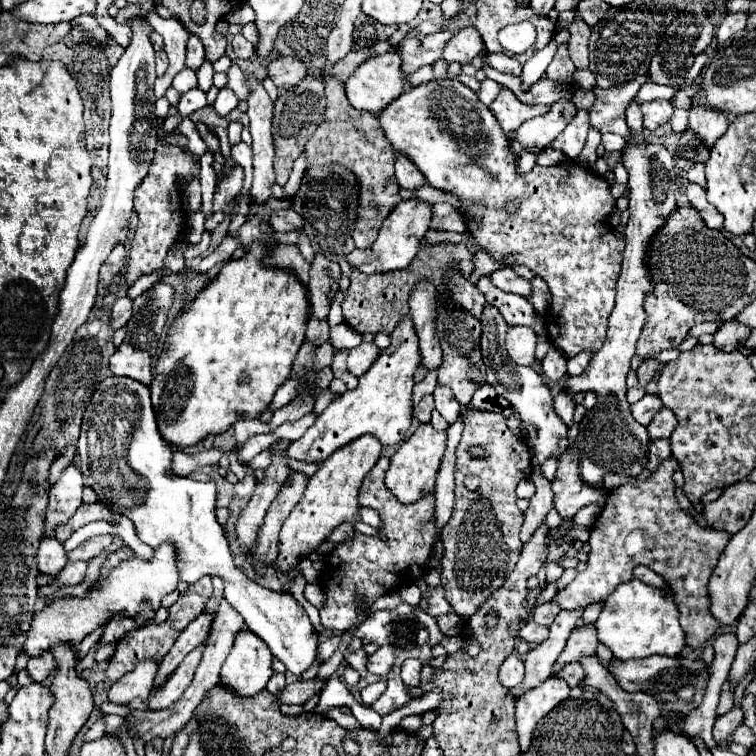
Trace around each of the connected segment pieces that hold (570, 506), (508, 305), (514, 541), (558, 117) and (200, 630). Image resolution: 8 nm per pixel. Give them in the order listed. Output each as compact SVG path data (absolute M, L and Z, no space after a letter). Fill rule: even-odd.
M576 405L573 425L567 432L570 442L567 453L559 457L559 469L555 473L555 479L551 481L551 489L555 493L555 509L563 519L571 519L581 507L605 499L605 493L601 489L585 485L579 477L579 449L574 442L579 434L579 423L586 412L584 406Z
M481 277L477 283L479 291L485 295L487 303L497 307L505 319L507 325L527 325L537 331L537 335L547 335L543 317L535 315L535 309L525 297L519 297L515 293L503 293L497 287L493 287L489 277Z
M465 411L463 417L465 429L455 451L455 507L441 535L445 547L445 555L441 557L441 585L445 589L445 599L455 613L469 619L489 595L505 583L519 561L523 549L523 543L519 541L523 513L515 505L515 487L531 473L531 455L527 443L509 431L507 419L501 413ZM471 445L481 445L487 449L489 457L483 461L471 459L467 453L467 447ZM467 475L481 477L479 491L465 489L463 479Z
M561 99L551 105L551 109L541 115L525 121L511 139L511 149L515 155L521 151L541 151L567 127L567 123L577 115L577 107L571 99Z
M203 613L193 623L189 623L189 627L179 635L179 639L175 641L175 645L171 647L171 651L163 657L163 661L159 665L159 673L157 673L155 685L153 685L155 689L161 687L169 679L171 671L175 671L179 667L179 663L185 659L185 655L189 651L193 651L193 647L197 647L209 635L211 619L213 619L213 615Z

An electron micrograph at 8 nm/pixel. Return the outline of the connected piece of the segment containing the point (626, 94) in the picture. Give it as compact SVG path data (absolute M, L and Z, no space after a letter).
M643 75L639 79L633 79L623 85L615 85L609 89L595 87L597 101L589 109L589 121L595 129L601 133L621 133L625 139L629 137L629 129L625 123L625 107L629 101L639 93L641 85L649 81L649 75Z

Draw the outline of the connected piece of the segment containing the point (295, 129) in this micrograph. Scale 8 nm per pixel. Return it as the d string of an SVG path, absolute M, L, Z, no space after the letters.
M311 75L305 77L299 85L287 91L281 91L279 99L275 101L275 113L273 113L273 141L275 141L275 153L277 153L275 175L281 187L287 183L293 163L303 153L307 139L323 121L323 113L325 113L325 91L323 91L323 81L319 77L311 77Z

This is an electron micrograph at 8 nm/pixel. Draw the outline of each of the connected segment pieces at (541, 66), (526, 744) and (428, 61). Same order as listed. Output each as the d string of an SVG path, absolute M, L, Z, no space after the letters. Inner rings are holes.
M561 31L561 33L557 33L555 39L553 39L547 47L543 47L541 51L537 51L537 53L525 63L523 73L521 73L521 81L523 81L521 87L523 87L523 89L531 87L535 81L539 81L539 79L545 75L545 69L549 67L553 55L557 53L559 43L565 43L565 41L569 41L569 31Z
M549 677L547 683L539 685L535 691L527 691L523 699L517 703L517 737L519 737L519 749L521 753L527 753L531 747L531 737L537 727L537 723L551 711L555 709L563 699L569 697L569 685L565 679L555 679Z
M439 31L433 35L415 35L409 33L403 43L397 47L403 59L403 73L409 75L423 65L435 65L441 57L447 41L453 37L451 31Z

